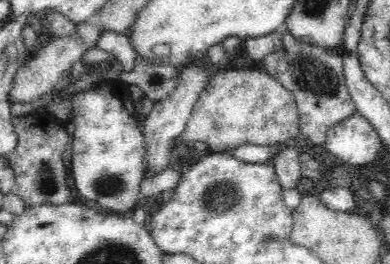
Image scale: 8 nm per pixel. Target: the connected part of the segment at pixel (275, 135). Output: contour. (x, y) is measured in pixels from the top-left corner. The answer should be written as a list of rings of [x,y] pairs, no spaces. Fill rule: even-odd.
[[[262,69],[219,71],[199,94],[186,120],[183,140],[206,142],[215,151],[256,144],[273,146],[292,142],[300,133],[296,100],[290,91]]]

